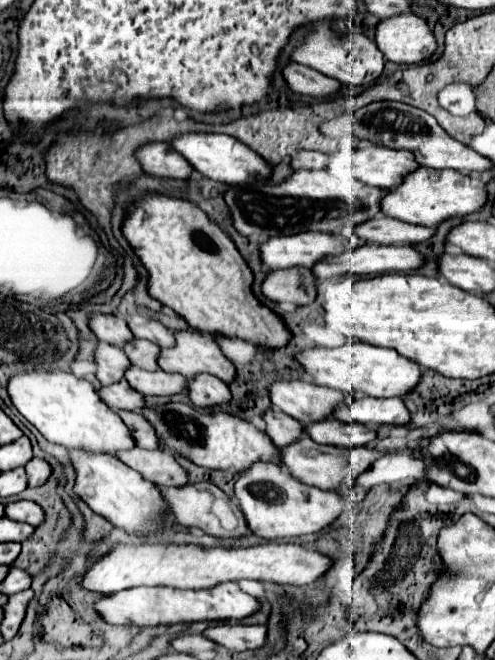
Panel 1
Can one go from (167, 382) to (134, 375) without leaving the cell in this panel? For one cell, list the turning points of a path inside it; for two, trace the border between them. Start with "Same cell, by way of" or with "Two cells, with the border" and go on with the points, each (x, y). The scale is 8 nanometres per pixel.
Same cell, by way of (152, 388)

